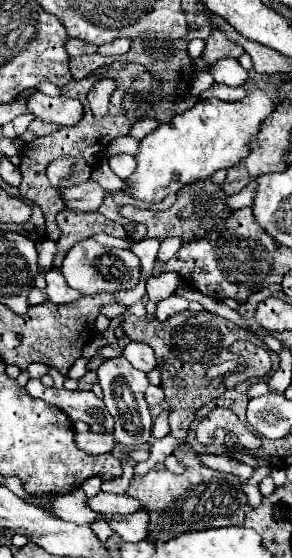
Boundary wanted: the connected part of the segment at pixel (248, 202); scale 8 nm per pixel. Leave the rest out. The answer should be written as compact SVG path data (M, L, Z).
M253 177L249 181L249 187L245 187L243 191L239 191L233 197L227 197L227 207L231 209L239 209L239 207L251 207L253 205L253 195L257 191L257 177Z

